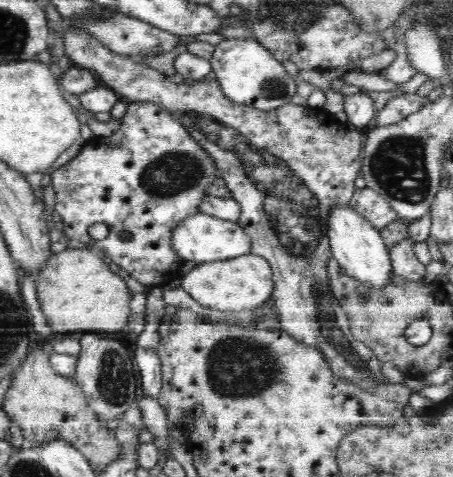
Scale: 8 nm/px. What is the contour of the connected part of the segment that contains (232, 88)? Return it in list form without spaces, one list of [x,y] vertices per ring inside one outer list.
[[[223,39],[215,45],[210,65],[222,93],[237,104],[272,111],[291,103],[297,90],[297,82],[287,74],[283,63],[255,39]]]

